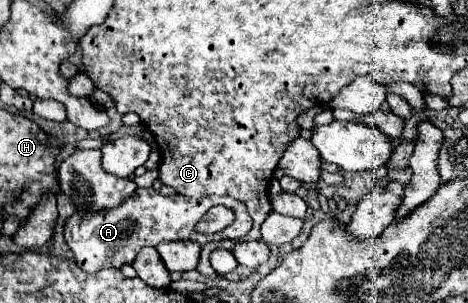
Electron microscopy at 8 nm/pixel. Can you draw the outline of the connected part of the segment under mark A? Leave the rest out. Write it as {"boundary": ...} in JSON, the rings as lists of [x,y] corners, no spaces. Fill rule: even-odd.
{"boundary":[[[137,188],[135,194],[131,194],[117,208],[73,214],[65,224],[65,238],[77,258],[77,264],[85,272],[93,274],[93,272],[99,272],[101,268],[109,268],[109,266],[121,268],[125,264],[133,264],[135,256],[145,246],[157,246],[161,242],[173,242],[173,240],[191,240],[191,242],[197,242],[199,246],[205,246],[207,242],[239,240],[249,232],[249,228],[251,228],[251,218],[247,214],[247,208],[241,202],[231,200],[231,196],[207,196],[207,198],[187,198],[179,194],[163,196],[155,188]],[[217,204],[233,210],[235,214],[233,224],[211,236],[197,234],[193,226],[205,216],[209,208]]]}

